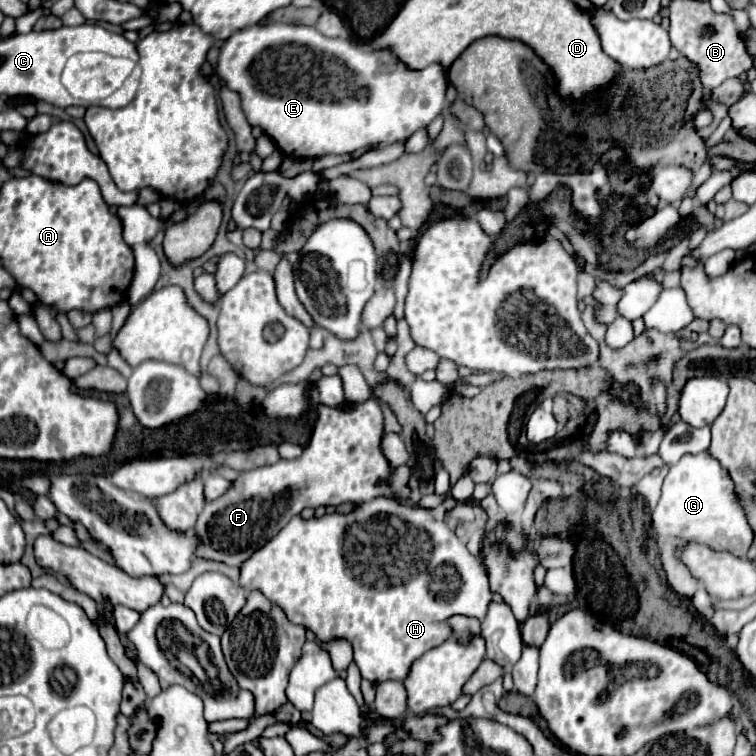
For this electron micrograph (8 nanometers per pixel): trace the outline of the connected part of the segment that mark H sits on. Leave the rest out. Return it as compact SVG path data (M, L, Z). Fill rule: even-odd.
M376 497L350 513L326 513L312 519L296 515L272 541L262 545L244 565L240 565L238 583L246 591L258 589L264 593L264 597L284 609L288 621L314 631L318 639L348 639L354 647L354 663L364 679L372 683L388 679L404 681L416 657L452 639L452 627L448 625L450 617L464 615L482 621L492 599L488 575L480 559L456 537L444 513L446 509L442 505L436 509L412 509L394 499Z

